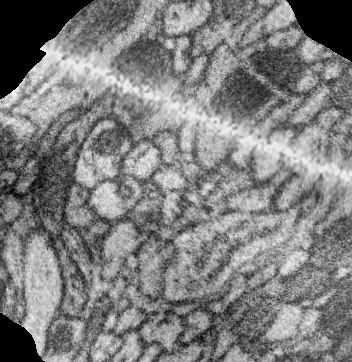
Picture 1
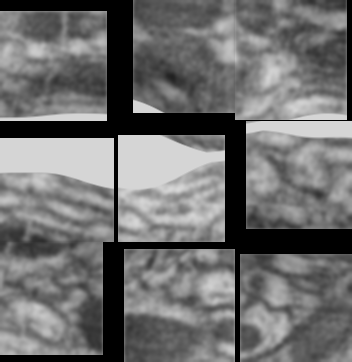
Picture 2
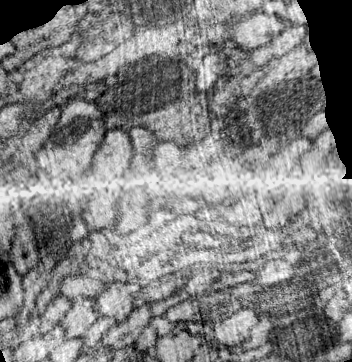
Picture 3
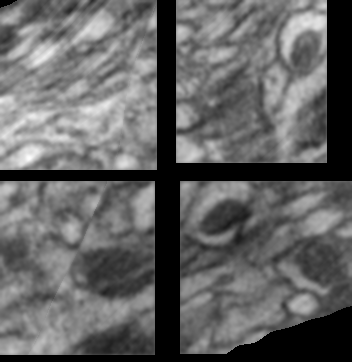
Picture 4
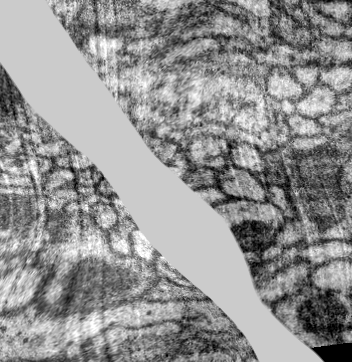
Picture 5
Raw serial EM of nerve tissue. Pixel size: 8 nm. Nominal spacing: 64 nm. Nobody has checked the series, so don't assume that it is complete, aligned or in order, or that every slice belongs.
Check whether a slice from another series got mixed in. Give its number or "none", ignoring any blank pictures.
none

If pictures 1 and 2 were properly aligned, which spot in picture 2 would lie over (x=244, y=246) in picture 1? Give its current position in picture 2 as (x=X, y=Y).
(x=175, y=194)

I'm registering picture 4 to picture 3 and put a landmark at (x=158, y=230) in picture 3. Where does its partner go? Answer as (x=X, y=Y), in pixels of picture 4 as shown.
(x=141, y=101)

